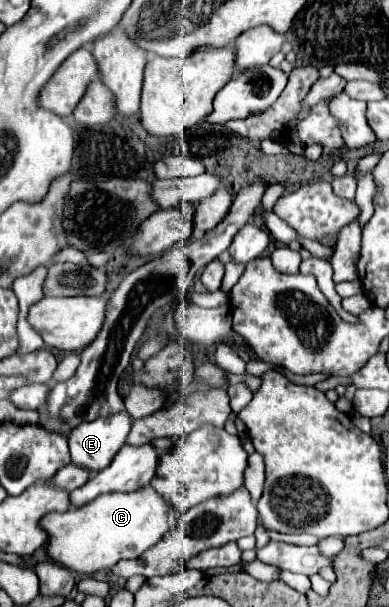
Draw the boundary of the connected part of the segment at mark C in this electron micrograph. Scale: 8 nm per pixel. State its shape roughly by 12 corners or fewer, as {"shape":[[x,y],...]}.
{"shape":[[147,485],[47,513],[49,555],[93,575],[169,535]]}

